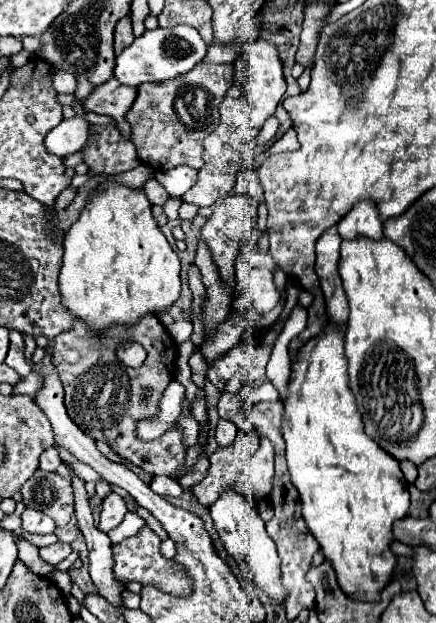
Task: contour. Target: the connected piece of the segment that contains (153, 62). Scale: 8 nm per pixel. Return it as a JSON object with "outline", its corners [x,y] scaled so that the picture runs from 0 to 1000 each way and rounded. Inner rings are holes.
{"outline":[[[401,42],[401,45],[356,45],[337,48],[300,74],[287,77],[264,93],[259,125],[291,138],[319,138],[328,132],[369,132],[415,119],[429,119],[452,100],[461,100],[475,87],[475,74],[456,51],[433,42]]]}

